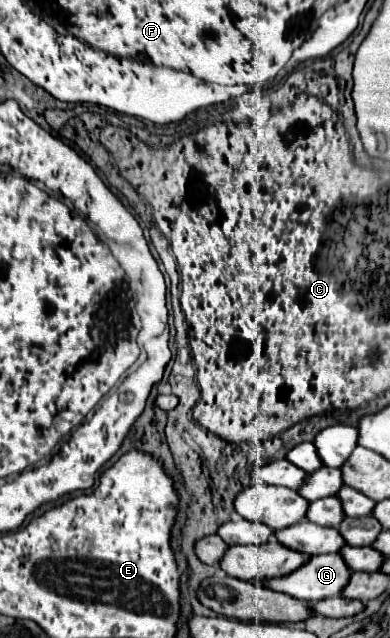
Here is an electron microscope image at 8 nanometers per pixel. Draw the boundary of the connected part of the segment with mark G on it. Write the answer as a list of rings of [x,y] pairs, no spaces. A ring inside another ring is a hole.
[[[333,553],[313,555],[309,563],[301,567],[301,571],[293,571],[281,579],[267,579],[263,583],[275,591],[317,603],[321,599],[341,595],[349,583],[349,577],[351,571],[341,553]]]

